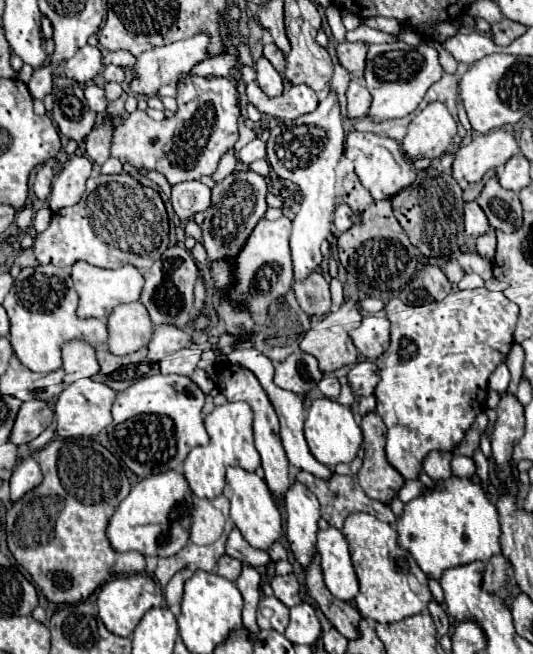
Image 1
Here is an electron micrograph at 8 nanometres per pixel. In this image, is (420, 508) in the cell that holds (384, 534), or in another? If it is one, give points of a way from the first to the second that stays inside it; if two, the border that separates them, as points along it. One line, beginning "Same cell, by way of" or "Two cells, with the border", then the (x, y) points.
Two cells, with the border (394, 526), (397, 532), (397, 545), (400, 545), (401, 549), (409, 550), (409, 553), (416, 559), (417, 565), (425, 573)

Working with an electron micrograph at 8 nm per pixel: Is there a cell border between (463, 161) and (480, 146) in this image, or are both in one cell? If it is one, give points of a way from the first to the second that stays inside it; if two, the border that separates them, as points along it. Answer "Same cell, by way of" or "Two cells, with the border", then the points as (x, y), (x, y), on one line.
Same cell, by way of (470, 152)

